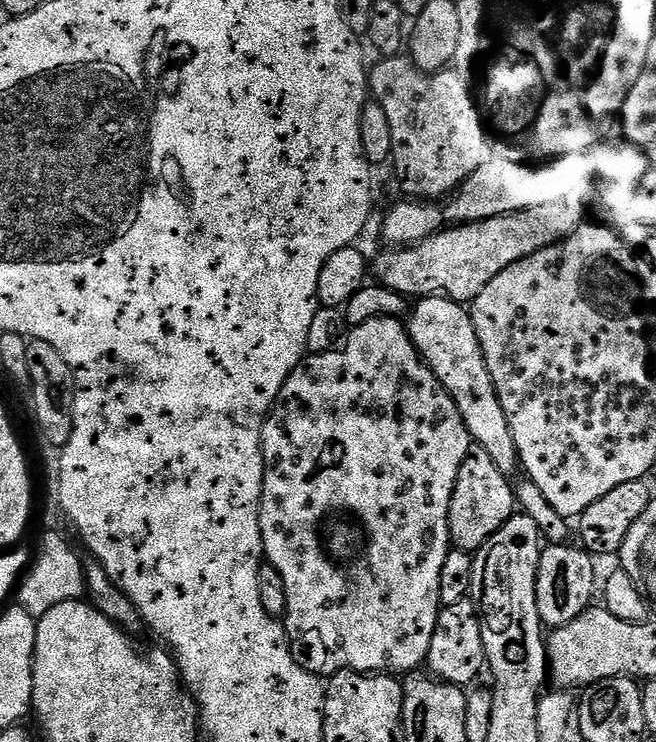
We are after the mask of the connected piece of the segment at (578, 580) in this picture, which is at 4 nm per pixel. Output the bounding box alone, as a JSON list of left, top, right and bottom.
[536,543,597,630]

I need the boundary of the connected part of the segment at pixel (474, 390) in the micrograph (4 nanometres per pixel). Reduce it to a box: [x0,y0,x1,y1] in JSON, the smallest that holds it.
[406,296,520,477]

